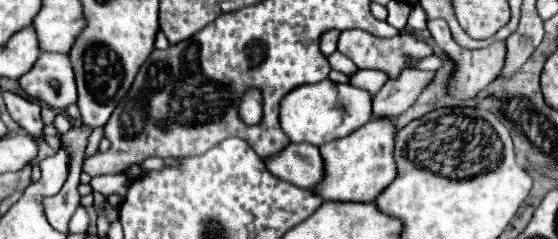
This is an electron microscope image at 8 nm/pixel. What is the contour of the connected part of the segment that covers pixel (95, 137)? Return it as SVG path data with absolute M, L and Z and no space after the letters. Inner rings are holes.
M98 127L93 130L89 136L89 142L85 150L85 158L92 156L97 152L101 140L104 138L104 127Z

